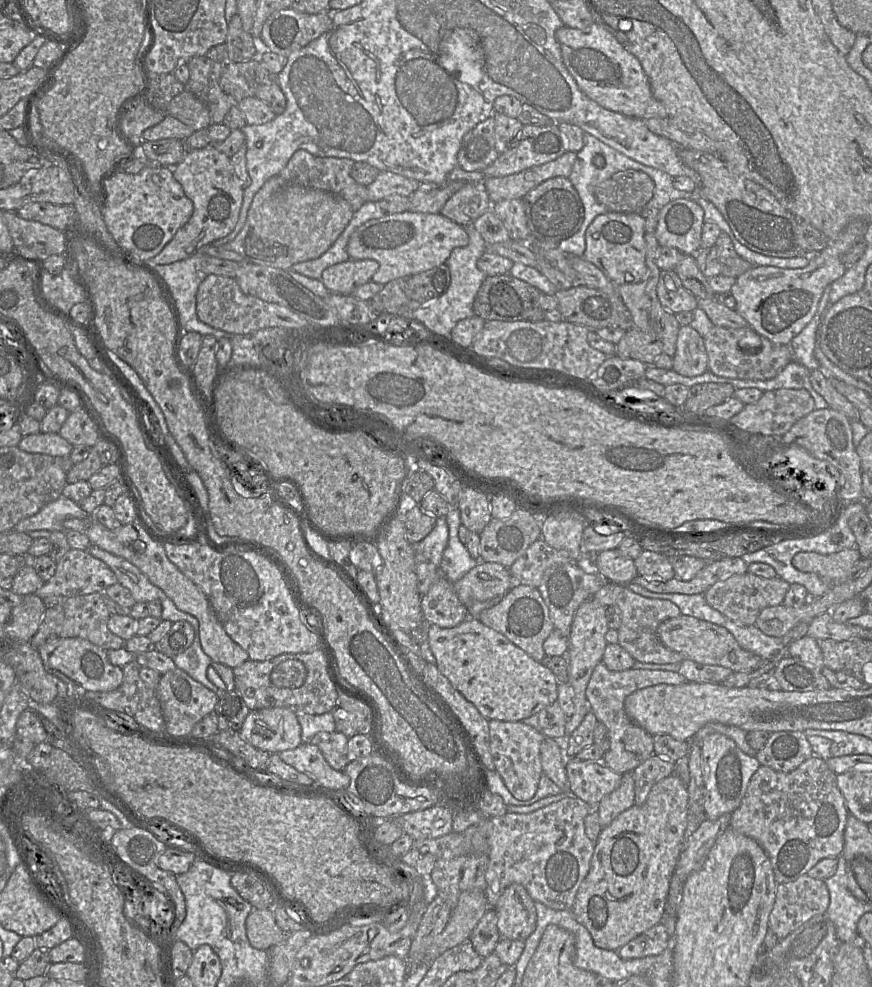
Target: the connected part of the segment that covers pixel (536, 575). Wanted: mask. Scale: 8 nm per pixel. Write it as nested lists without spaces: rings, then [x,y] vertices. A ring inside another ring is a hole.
[[[542,538],[533,542],[509,568],[513,587],[520,584],[537,588],[546,569],[556,564],[576,563],[565,550],[557,550]]]

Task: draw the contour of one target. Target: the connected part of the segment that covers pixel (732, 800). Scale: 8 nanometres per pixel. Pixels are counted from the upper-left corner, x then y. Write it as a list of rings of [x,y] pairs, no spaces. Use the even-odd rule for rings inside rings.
[[[712,733],[701,741],[704,776],[704,812],[707,819],[716,820],[723,814],[731,814],[741,804],[753,774],[760,767],[756,756],[745,754],[729,737]]]

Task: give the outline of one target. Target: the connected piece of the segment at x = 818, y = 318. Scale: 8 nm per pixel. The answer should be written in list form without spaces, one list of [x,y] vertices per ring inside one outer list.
[[[826,292],[825,295],[822,295],[817,311],[811,321],[790,342],[793,359],[810,371],[820,368],[819,361],[815,356],[816,333],[831,306],[829,305],[829,292]]]

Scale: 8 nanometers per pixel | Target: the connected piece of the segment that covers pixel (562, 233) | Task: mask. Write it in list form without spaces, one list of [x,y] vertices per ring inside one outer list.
[[[568,178],[546,180],[524,196],[523,204],[531,238],[544,242],[560,243],[571,237],[580,229],[584,220],[583,204]]]

